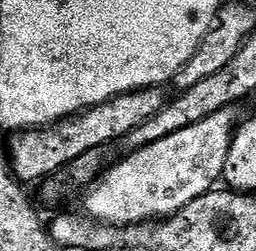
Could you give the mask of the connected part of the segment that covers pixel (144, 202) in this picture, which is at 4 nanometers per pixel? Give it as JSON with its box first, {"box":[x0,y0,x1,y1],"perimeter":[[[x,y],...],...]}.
{"box":[84,107,238,227],"perimeter":[[[227,107],[198,125],[178,129],[146,149],[127,152],[111,164],[104,174],[87,188],[84,211],[89,220],[106,223],[109,227],[132,227],[135,223],[151,223],[171,219],[190,201],[213,190],[223,180],[226,153],[238,126],[236,107]]]}

